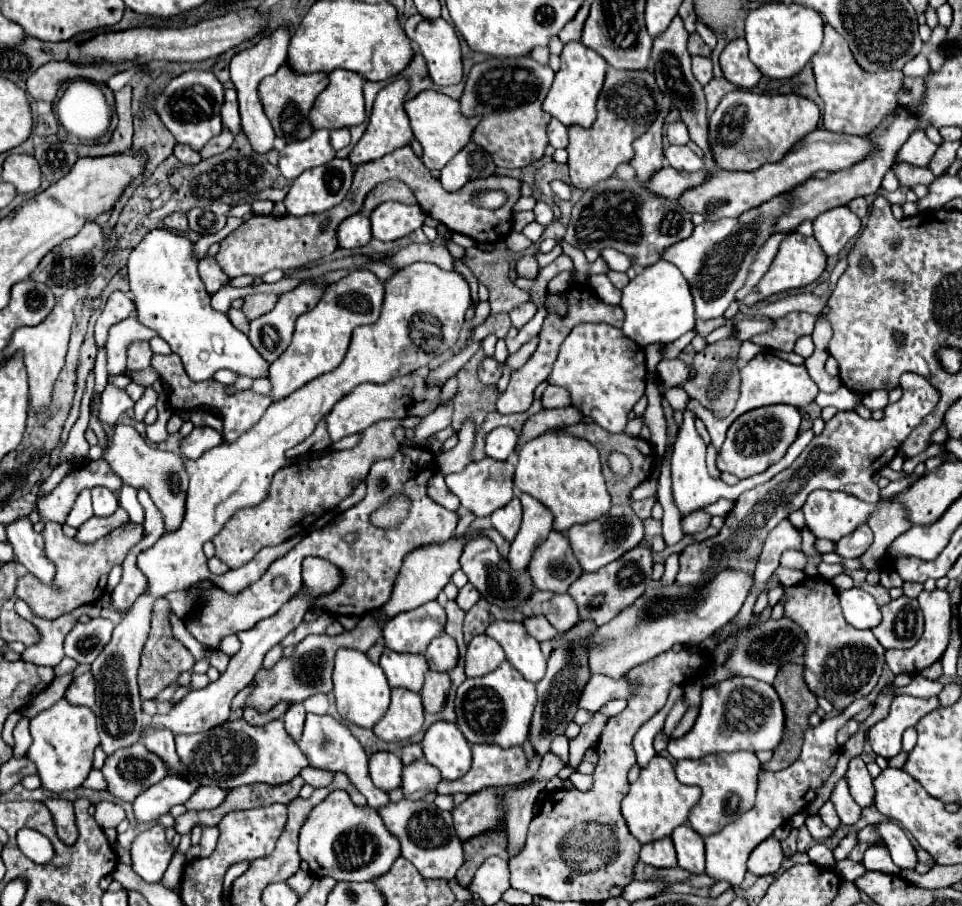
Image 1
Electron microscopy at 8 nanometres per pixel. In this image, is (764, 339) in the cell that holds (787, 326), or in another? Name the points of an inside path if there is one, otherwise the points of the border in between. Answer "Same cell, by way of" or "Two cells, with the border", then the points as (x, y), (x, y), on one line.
Same cell, by way of (780, 337)

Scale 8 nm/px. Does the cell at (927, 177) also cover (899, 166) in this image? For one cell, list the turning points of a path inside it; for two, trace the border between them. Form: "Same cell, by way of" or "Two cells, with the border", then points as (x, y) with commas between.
Same cell, by way of (913, 179)

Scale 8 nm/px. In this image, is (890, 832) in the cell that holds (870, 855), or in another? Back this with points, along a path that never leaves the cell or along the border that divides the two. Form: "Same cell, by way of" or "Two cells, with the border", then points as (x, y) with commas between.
Two cells, with the border (881, 843), (885, 844), (885, 846), (888, 848), (892, 861), (894, 861), (894, 863), (901, 870)

